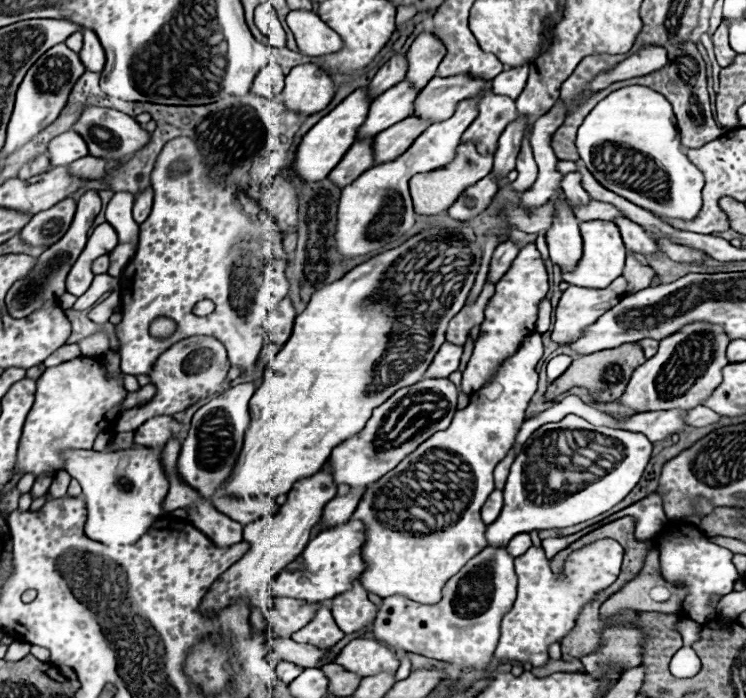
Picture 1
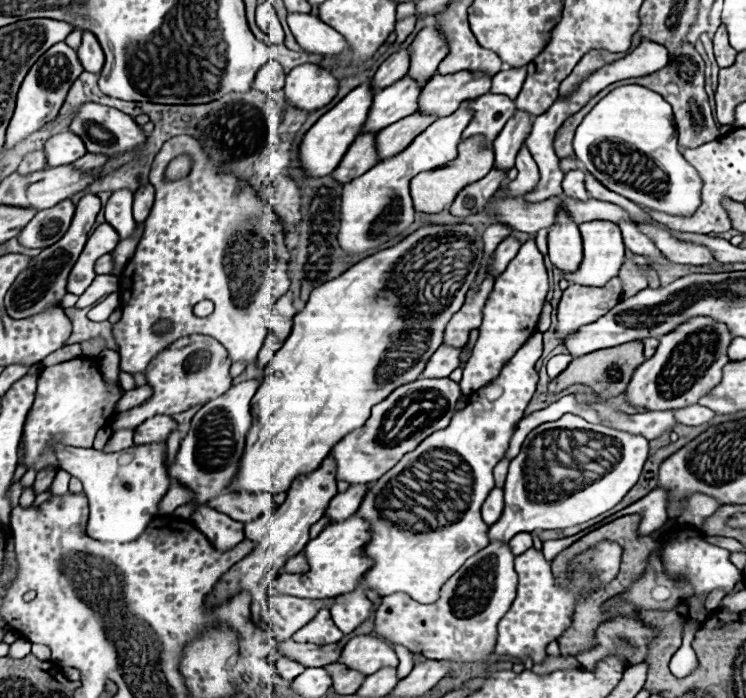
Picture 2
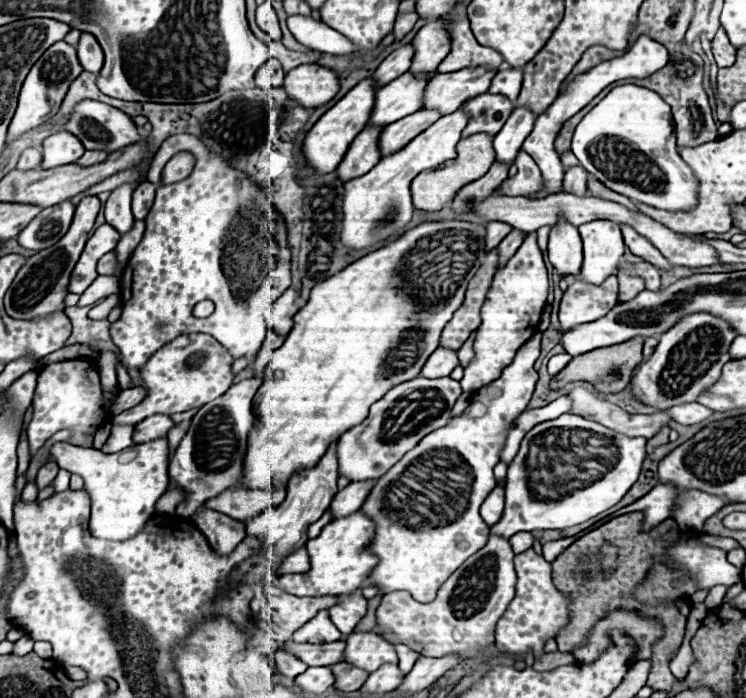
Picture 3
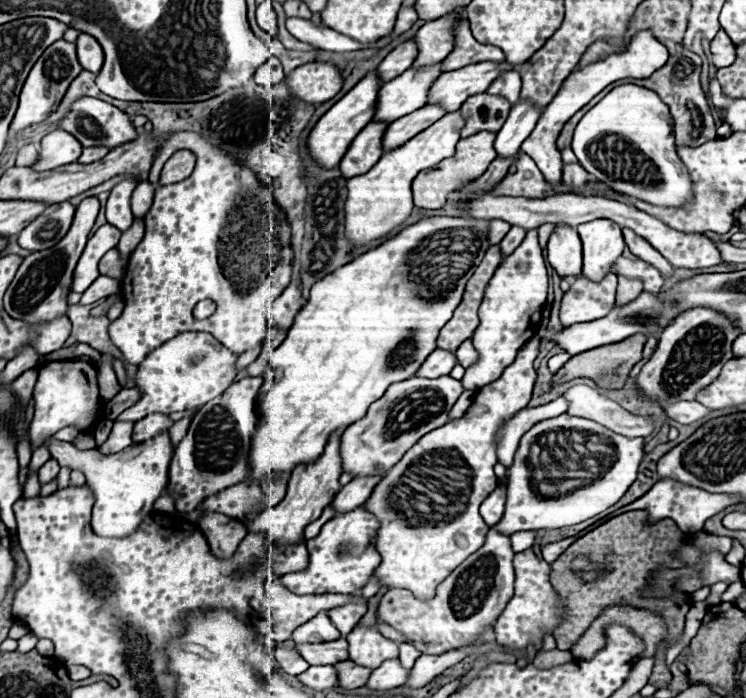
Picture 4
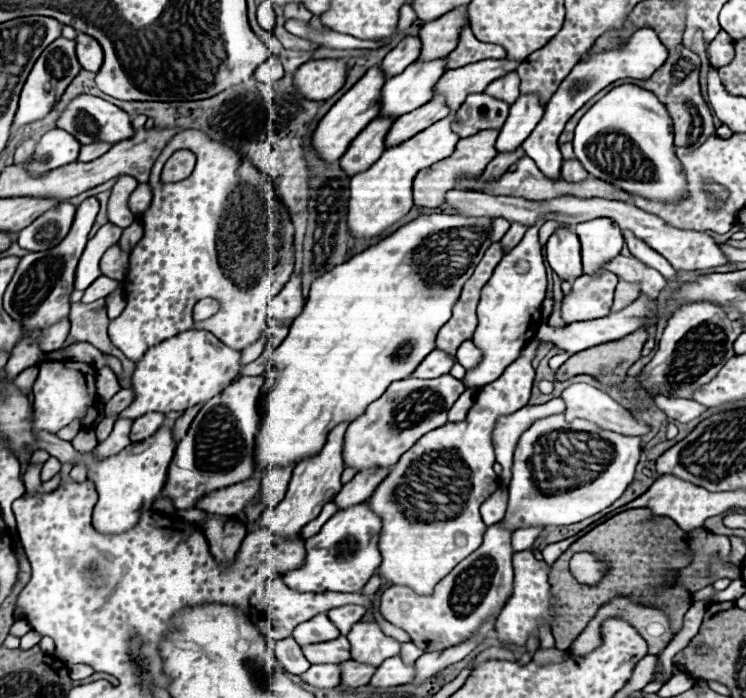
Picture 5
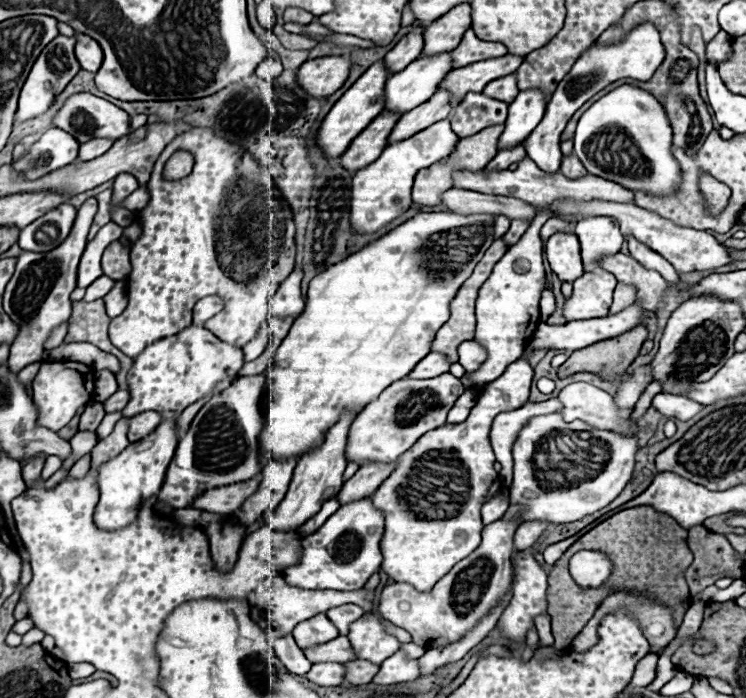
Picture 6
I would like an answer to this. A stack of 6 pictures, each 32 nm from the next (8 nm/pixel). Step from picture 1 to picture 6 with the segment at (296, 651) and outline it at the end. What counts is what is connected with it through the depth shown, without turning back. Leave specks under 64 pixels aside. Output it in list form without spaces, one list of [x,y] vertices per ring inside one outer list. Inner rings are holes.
[[[338,636],[322,646],[306,650],[304,654],[312,664],[316,664],[316,662],[350,662],[356,658],[352,644],[346,636]]]

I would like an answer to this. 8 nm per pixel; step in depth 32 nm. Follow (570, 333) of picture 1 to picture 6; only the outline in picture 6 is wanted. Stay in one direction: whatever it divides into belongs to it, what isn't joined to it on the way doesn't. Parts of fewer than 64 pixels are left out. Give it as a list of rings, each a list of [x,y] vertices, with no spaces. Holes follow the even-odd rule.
[[[602,268],[584,272],[584,276],[574,282],[574,294],[564,304],[566,320],[570,322],[606,316],[612,304],[614,286],[616,278]]]

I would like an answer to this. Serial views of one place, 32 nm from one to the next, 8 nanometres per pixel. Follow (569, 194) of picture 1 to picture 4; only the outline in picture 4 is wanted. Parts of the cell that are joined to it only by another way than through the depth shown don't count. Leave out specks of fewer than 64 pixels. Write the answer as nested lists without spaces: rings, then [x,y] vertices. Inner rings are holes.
[[[574,162],[574,164],[564,164],[564,170],[562,170],[562,182],[564,182],[564,184],[568,184],[568,186],[572,186],[572,188],[582,188],[582,186],[586,184],[588,176],[590,176],[590,174],[588,174],[578,162]]]

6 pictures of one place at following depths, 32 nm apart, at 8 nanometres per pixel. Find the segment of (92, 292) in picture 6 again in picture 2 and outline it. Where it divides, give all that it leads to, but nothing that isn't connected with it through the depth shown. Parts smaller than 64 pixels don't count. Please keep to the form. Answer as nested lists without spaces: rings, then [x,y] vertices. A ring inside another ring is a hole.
[[[100,274],[94,278],[94,282],[90,284],[90,288],[80,296],[76,308],[86,308],[86,306],[92,306],[96,304],[100,298],[112,294],[112,292],[118,292],[118,278],[116,276],[106,276],[106,274]]]

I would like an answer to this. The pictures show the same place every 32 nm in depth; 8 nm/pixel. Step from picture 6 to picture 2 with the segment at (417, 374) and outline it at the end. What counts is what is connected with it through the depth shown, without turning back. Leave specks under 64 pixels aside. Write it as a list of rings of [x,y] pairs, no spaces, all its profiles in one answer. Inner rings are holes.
[[[440,346],[430,362],[426,364],[426,372],[422,372],[424,378],[446,378],[452,370],[460,366],[460,348],[452,346]]]

